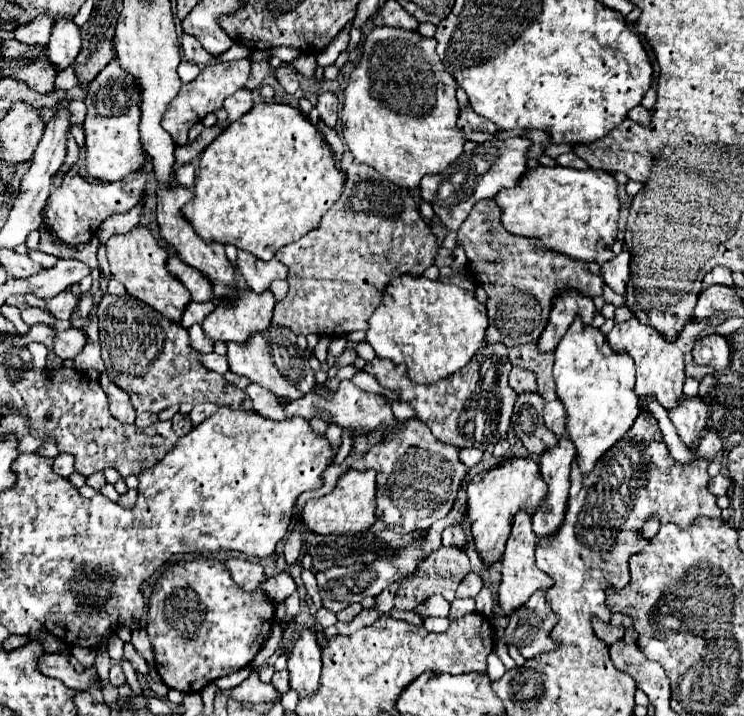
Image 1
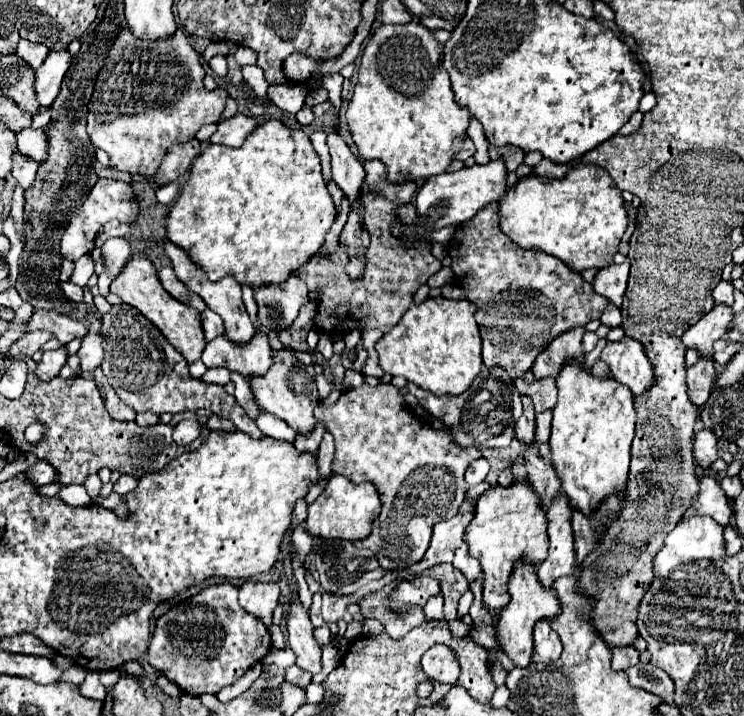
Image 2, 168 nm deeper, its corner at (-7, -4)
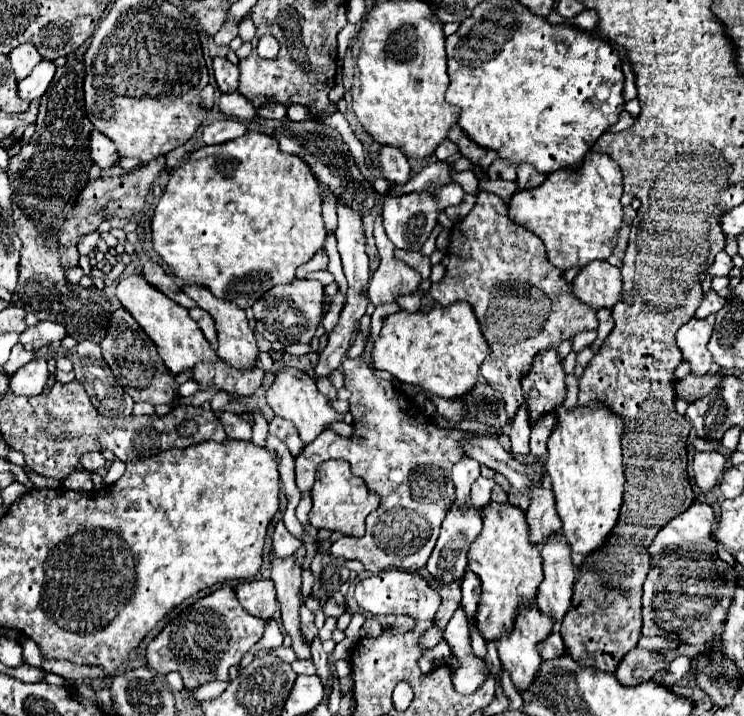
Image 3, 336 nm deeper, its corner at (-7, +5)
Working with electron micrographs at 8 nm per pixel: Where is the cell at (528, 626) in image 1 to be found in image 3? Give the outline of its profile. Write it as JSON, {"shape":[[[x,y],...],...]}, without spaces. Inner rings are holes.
{"shape":[[[552,632],[546,640],[542,640],[540,644],[538,644],[538,652],[540,652],[540,656],[544,658],[544,660],[548,660],[548,658],[556,658],[556,656],[560,656],[562,652],[564,652],[564,640],[562,640],[562,636],[558,634],[558,632]]]}

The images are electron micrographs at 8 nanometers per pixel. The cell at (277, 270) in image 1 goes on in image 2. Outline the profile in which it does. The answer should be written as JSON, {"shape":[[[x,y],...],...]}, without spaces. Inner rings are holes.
{"shape":[[[292,275],[280,285],[256,287],[254,299],[258,303],[258,319],[262,329],[280,331],[288,329],[298,317],[302,305],[308,303],[308,289],[304,281]]]}

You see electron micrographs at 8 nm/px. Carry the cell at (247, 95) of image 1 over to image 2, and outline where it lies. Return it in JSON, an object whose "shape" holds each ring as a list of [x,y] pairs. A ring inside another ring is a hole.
{"shape":[[[234,115],[232,119],[226,119],[218,123],[218,131],[210,137],[212,145],[228,145],[228,147],[240,147],[244,139],[254,131],[256,121],[246,115]]]}

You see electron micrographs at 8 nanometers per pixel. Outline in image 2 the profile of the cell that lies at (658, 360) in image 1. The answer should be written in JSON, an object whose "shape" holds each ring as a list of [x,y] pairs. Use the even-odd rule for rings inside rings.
{"shape":[[[624,337],[618,343],[608,343],[600,359],[610,365],[614,379],[630,387],[634,395],[644,393],[652,385],[652,365],[638,341]]]}

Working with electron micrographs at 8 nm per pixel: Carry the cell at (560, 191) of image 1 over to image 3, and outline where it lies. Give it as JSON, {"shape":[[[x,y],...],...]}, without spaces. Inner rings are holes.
{"shape":[[[588,152],[578,168],[556,170],[548,174],[548,178],[540,186],[516,190],[508,202],[508,218],[542,238],[548,250],[548,258],[554,266],[562,270],[574,266],[584,268],[592,260],[606,260],[612,254],[616,246],[616,234],[622,226],[620,196],[622,196],[622,174],[616,162],[612,162],[606,154]]]}

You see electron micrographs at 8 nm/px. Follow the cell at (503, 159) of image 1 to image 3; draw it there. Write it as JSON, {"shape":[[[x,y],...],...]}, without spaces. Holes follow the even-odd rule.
{"shape":[[[448,182],[442,186],[426,188],[422,192],[410,192],[410,194],[402,194],[400,198],[386,200],[384,208],[382,208],[382,218],[384,218],[384,228],[386,228],[388,238],[394,242],[396,248],[420,250],[422,244],[432,234],[432,230],[436,226],[436,218],[440,216],[440,212],[448,206],[460,204],[462,198],[464,198],[464,188],[458,182]]]}

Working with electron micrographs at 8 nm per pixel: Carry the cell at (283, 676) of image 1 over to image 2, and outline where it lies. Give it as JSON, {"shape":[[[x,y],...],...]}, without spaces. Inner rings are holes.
{"shape":[[[292,665],[290,669],[286,669],[286,681],[292,685],[298,685],[298,687],[306,687],[312,681],[312,675],[308,675],[308,671]]]}

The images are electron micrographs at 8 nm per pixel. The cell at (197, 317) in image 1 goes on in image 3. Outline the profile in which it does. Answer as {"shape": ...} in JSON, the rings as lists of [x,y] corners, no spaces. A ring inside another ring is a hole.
{"shape":[[[192,308],[190,310],[190,316],[200,324],[200,330],[204,332],[204,336],[208,338],[208,342],[212,344],[212,348],[216,348],[216,326],[214,326],[214,320],[208,312],[204,312],[202,308]]]}

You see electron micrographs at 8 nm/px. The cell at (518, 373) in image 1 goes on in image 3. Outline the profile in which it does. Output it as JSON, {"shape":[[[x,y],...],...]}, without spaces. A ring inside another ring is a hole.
{"shape":[[[524,404],[514,414],[514,418],[508,424],[506,432],[510,436],[512,454],[514,456],[518,456],[518,454],[522,454],[522,456],[530,454],[530,422],[528,422],[528,410],[526,410]]]}

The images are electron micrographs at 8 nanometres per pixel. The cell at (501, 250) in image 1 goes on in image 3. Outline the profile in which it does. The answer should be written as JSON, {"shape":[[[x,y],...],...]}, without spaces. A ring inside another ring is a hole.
{"shape":[[[480,192],[470,214],[452,228],[446,248],[450,264],[442,282],[432,284],[424,296],[420,310],[428,310],[432,302],[446,306],[456,300],[466,300],[472,304],[490,346],[490,356],[482,362],[480,374],[502,392],[511,422],[524,401],[521,380],[530,370],[532,358],[550,346],[558,348],[562,340],[582,330],[596,328],[598,320],[596,310],[574,296],[572,282],[564,280],[564,270],[550,264],[544,242],[510,222],[506,212],[506,202],[500,196]]]}

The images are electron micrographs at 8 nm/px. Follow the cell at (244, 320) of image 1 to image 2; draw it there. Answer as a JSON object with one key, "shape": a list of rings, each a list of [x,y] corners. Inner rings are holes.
{"shape":[[[256,333],[246,345],[230,343],[226,337],[216,337],[206,345],[202,363],[208,369],[226,367],[248,379],[250,375],[264,375],[264,371],[268,371],[272,365],[272,349],[262,333]]]}

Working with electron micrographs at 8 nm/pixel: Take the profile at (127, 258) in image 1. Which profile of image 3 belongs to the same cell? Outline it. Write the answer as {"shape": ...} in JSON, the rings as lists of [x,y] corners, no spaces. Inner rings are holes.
{"shape":[[[130,274],[122,278],[116,286],[116,298],[120,304],[134,314],[136,322],[146,330],[146,334],[156,342],[160,356],[164,356],[164,364],[172,374],[180,374],[184,370],[190,370],[200,360],[214,360],[216,352],[210,348],[208,340],[200,332],[200,326],[190,318],[188,310],[168,296],[164,296],[156,286],[146,282],[142,274]]]}

